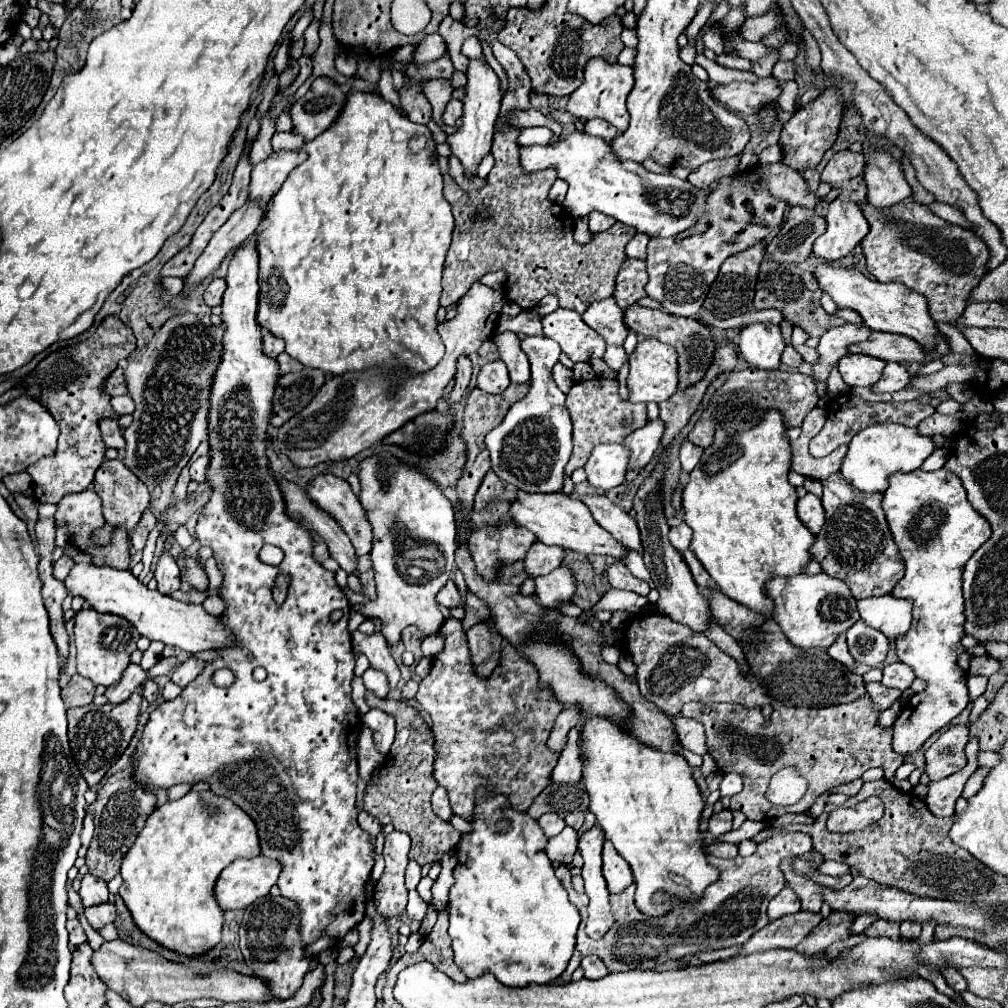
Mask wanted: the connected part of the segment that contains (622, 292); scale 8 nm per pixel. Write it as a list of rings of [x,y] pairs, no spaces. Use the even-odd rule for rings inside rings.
[[[627,258],[623,262],[623,268],[619,270],[617,284],[615,284],[615,302],[619,304],[621,310],[633,306],[635,302],[639,306],[647,308],[659,308],[659,304],[651,298],[645,296],[645,284],[647,284],[647,272],[645,272],[645,262]],[[645,296],[645,298],[643,298]],[[641,298],[641,300],[639,300]]]

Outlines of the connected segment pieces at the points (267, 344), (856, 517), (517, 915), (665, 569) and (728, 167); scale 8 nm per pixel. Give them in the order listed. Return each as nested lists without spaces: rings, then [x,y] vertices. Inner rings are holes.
[[[263,332],[263,352],[271,358],[277,358],[285,350],[285,340],[273,336],[271,332]]]
[[[839,472],[831,474],[821,484],[821,502],[827,516],[821,532],[809,548],[813,560],[823,566],[823,572],[843,580],[857,600],[889,594],[893,584],[903,578],[903,562],[899,560],[899,552],[891,540],[891,532],[881,510],[883,496],[863,494],[857,488],[851,488]]]
[[[477,788],[477,792],[475,792],[473,820],[469,824],[471,824],[471,832],[465,832],[461,836],[459,844],[455,846],[455,854],[457,854],[457,866],[453,870],[455,884],[449,890],[449,936],[453,940],[455,964],[467,974],[467,978],[477,978],[477,976],[483,976],[483,974],[491,972],[505,986],[527,986],[531,982],[535,982],[535,984],[549,984],[551,980],[555,980],[567,968],[567,962],[571,960],[573,948],[575,948],[575,932],[577,932],[577,926],[581,922],[579,910],[569,902],[567,892],[565,892],[563,884],[557,880],[555,870],[551,866],[551,860],[545,854],[545,846],[547,846],[549,838],[545,836],[545,832],[541,830],[541,826],[537,824],[535,818],[531,818],[527,812],[515,810],[509,804],[509,800],[507,800],[505,794],[491,796],[489,788]]]
[[[669,444],[667,448],[661,450],[659,454],[659,464],[655,466],[655,470],[643,480],[643,484],[639,486],[635,500],[633,500],[633,508],[637,510],[637,524],[641,530],[641,540],[643,540],[643,558],[645,558],[645,566],[651,572],[651,580],[655,582],[655,588],[659,590],[659,600],[657,606],[659,610],[669,616],[675,622],[687,624],[691,630],[695,632],[705,632],[711,612],[709,612],[709,604],[705,600],[705,596],[699,592],[687,564],[683,562],[683,556],[677,548],[673,548],[673,544],[669,542],[667,534],[669,534],[669,524],[663,512],[663,502],[661,502],[661,488],[663,488],[663,474],[667,470],[667,460],[669,460],[669,452],[671,452]]]
[[[739,156],[707,162],[697,170],[693,170],[687,180],[697,188],[709,188],[715,182],[719,182],[723,176],[733,176],[737,172],[737,164],[739,164]]]

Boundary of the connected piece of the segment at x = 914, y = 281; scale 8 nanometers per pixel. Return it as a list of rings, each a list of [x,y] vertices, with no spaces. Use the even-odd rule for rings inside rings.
[[[913,198],[885,210],[865,204],[865,216],[871,226],[863,238],[867,270],[879,282],[901,282],[923,294],[935,322],[955,322],[969,304],[969,292],[987,272],[989,248],[983,238],[935,216],[929,206],[917,204]]]

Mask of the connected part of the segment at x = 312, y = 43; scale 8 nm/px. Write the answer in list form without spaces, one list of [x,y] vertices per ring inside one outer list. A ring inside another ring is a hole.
[[[312,21],[309,27],[304,32],[303,38],[305,40],[305,46],[303,49],[303,55],[311,57],[319,46],[319,31],[320,23]]]

